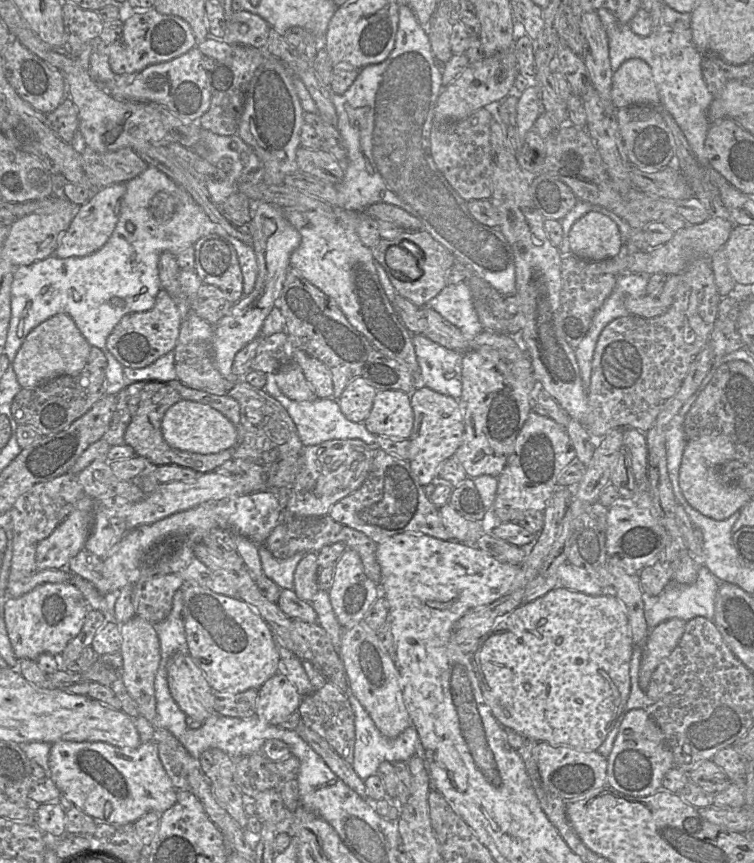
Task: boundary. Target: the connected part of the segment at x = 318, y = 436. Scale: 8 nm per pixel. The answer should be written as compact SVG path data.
M275 373L266 374L265 391L274 397L288 412L296 425L298 435L304 446L321 444L333 439L361 439L373 450L379 447L376 444L376 435L369 432L363 422L351 422L340 410L338 400L334 398L316 398L314 401L295 401L285 396L279 389Z

